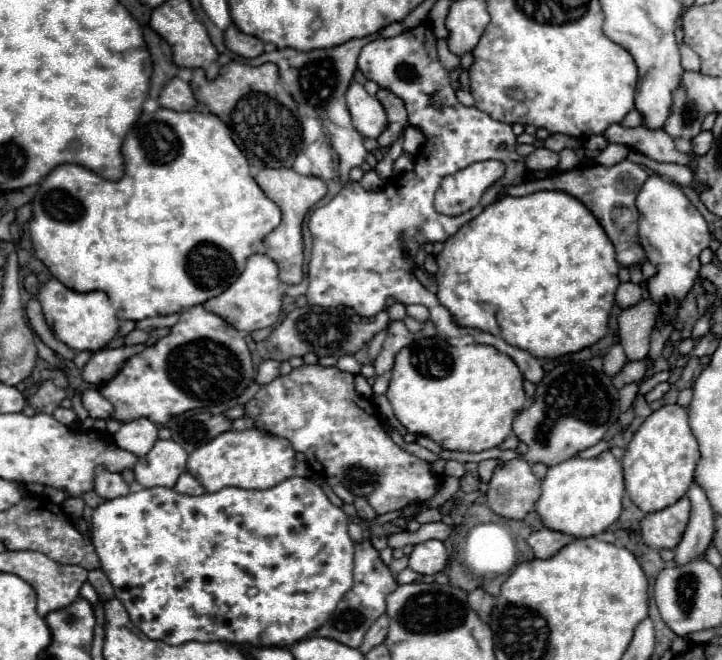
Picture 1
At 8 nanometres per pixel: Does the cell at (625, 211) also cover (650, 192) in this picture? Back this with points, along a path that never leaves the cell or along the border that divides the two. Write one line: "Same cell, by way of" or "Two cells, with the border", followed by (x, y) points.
Two cells, with the border (647, 260), (644, 247), (639, 239), (639, 214), (635, 205), (635, 199), (642, 184), (648, 179), (650, 172)

